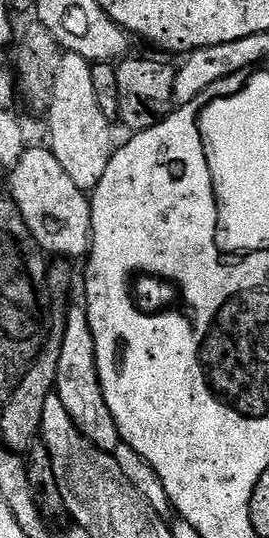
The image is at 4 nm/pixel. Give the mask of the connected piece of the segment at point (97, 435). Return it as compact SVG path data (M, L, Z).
M83 306L72 307L64 319L64 336L58 339L60 356L58 357L58 377L54 394L66 405L66 413L74 425L98 449L116 452L122 446L118 425L106 405L104 390L100 384L100 374L96 364L96 346L92 330L88 324L88 312Z

